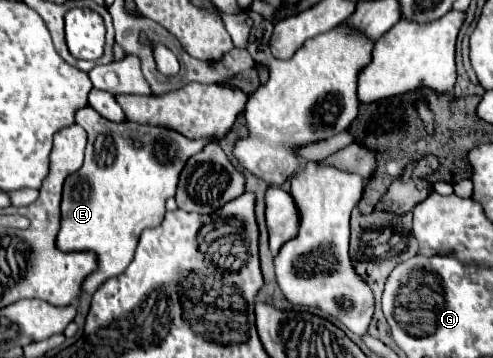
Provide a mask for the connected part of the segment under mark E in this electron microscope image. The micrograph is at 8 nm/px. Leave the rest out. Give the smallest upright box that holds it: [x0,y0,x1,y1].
[56,107,206,295]

